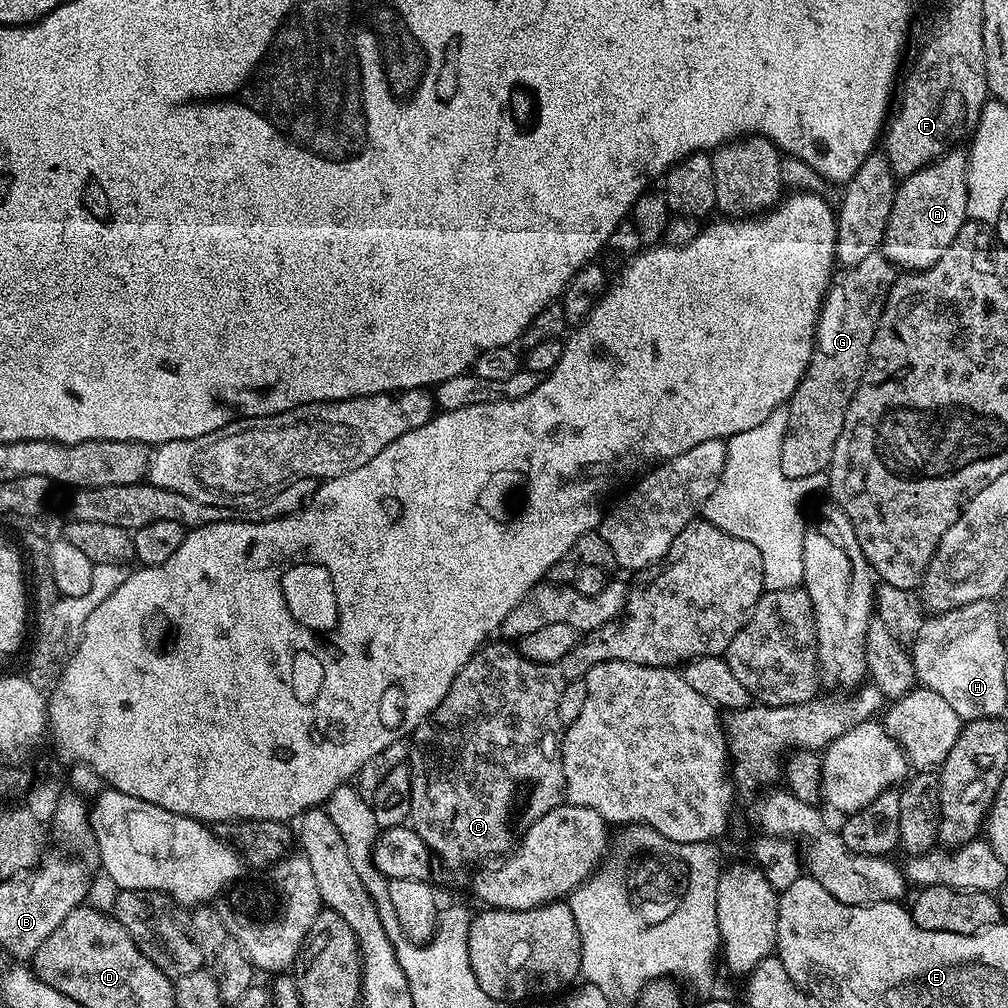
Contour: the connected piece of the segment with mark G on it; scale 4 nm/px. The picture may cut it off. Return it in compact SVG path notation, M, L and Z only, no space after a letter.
M879 251L870 254L870 258L862 258L858 266L841 267L833 275L828 293L824 295L824 305L820 307L820 321L816 323L816 347L812 350L812 361L786 405L788 429L780 451L782 474L797 480L810 478L827 469L834 454L834 442L838 442L838 434L842 434L842 422L846 422L846 410L854 398L864 368L868 365L874 330L878 326L888 291L892 289L897 275L897 269Z

